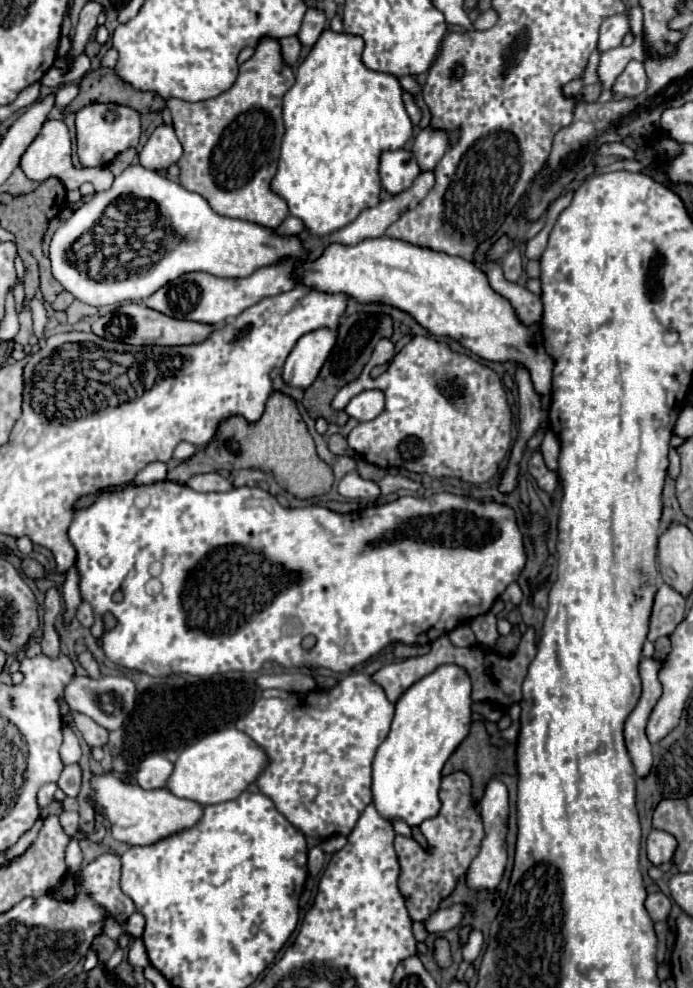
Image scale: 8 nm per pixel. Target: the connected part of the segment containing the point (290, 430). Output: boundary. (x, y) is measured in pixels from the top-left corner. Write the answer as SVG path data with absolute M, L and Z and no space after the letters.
M281 392L271 394L259 422L249 424L245 418L239 416L223 422L215 432L213 440L207 444L205 452L197 452L181 466L171 470L167 474L167 480L185 484L195 474L217 472L217 470L241 470L241 468L257 468L257 470L273 472L279 486L299 500L323 496L333 486L333 472L317 456L315 442L307 426L303 424L295 402Z

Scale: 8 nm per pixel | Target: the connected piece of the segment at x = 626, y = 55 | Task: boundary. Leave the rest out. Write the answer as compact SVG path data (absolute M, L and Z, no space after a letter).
M643 34L635 36L635 42L631 46L617 46L611 48L607 52L603 52L601 62L599 62L599 76L601 76L601 84L603 88L611 88L613 82L617 80L617 76L625 70L625 66L631 60L639 60L645 62L649 58L647 48L645 48L645 38Z

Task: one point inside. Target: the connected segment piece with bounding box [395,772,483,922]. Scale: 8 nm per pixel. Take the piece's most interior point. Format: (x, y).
(429, 874)

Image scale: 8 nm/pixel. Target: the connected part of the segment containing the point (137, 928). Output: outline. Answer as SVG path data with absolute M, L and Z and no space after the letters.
M135 912L133 916L130 916L125 924L126 932L129 932L133 938L142 937L144 926L145 920L143 920L143 916L139 912Z

